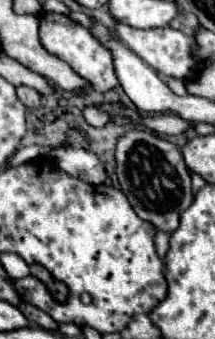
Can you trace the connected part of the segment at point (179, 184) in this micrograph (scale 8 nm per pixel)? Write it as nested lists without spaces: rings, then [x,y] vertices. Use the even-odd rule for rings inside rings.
[[[131,130],[117,142],[117,180],[139,218],[151,222],[159,232],[171,234],[179,226],[179,214],[193,202],[191,176],[179,148],[149,130]]]

